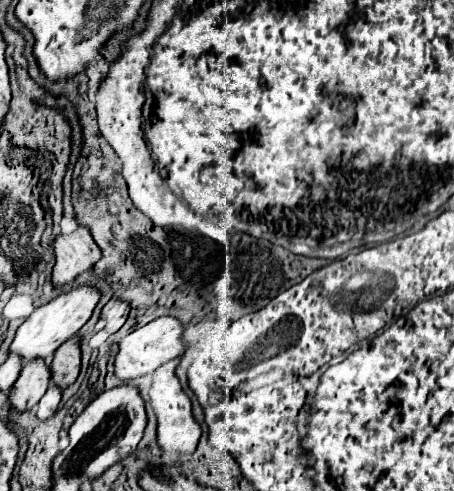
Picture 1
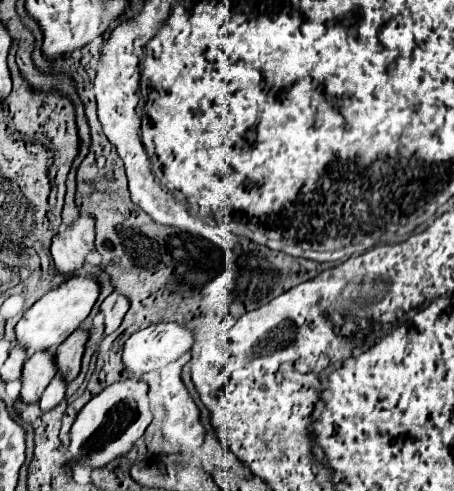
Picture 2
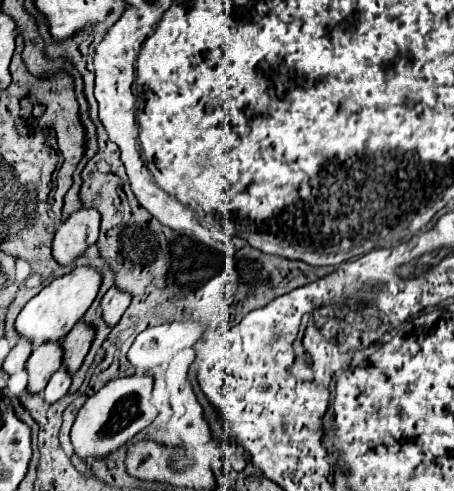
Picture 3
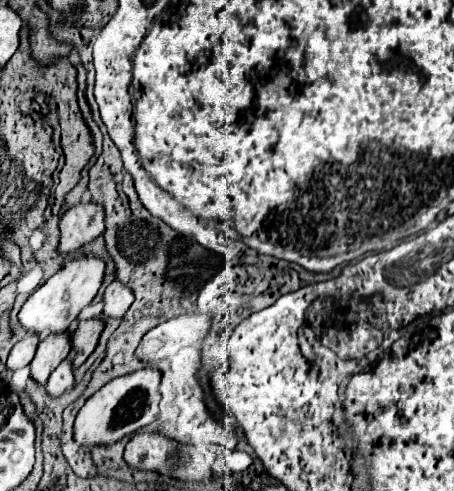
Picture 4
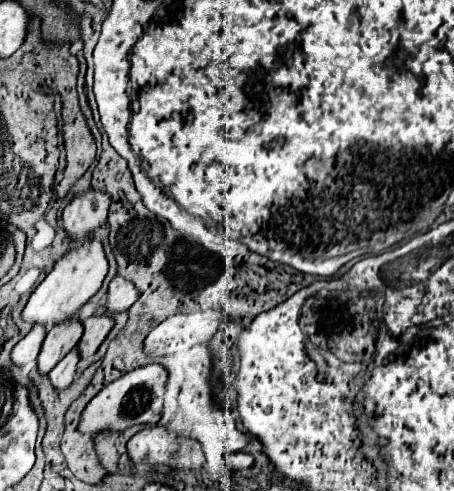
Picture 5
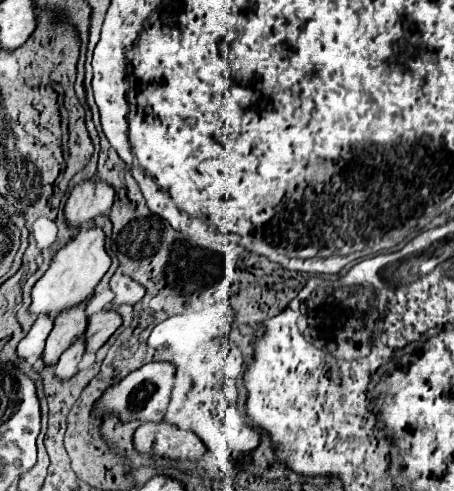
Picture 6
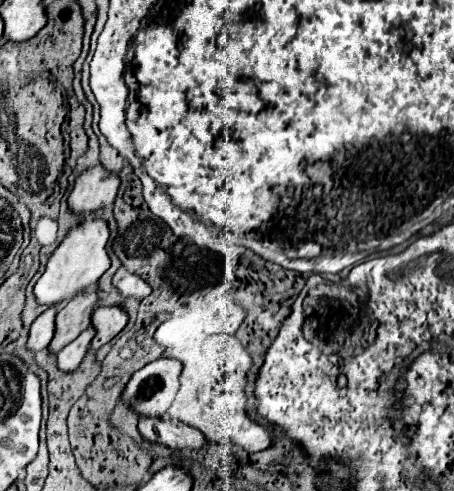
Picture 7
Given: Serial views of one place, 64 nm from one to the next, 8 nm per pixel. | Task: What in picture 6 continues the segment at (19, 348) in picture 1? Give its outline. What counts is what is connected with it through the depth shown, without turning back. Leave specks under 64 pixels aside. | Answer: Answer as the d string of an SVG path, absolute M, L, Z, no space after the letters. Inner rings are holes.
M82 228L64 248L56 252L56 256L50 262L50 268L44 272L44 276L34 284L32 288L32 314L44 314L58 316L64 308L70 308L72 304L80 304L80 300L86 300L92 296L96 284L110 268L110 256L104 250L104 232L102 228Z

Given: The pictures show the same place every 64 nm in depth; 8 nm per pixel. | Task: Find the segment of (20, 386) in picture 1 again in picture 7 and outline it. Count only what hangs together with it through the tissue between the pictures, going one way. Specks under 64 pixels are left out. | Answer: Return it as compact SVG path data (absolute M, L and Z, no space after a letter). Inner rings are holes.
M88 288L76 294L56 316L56 336L52 338L52 352L60 352L64 344L72 342L88 324L92 324L92 312L98 304L98 288Z

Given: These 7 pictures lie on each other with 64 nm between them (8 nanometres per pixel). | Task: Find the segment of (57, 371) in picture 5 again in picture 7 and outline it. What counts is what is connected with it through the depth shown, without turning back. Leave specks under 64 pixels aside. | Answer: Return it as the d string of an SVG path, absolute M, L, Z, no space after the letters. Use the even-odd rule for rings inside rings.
M88 326L78 338L74 338L70 344L66 344L58 352L58 364L60 364L60 368L64 368L64 372L72 372L72 368L78 368L86 350L90 348L90 342L92 342L94 334L96 334L94 326Z

